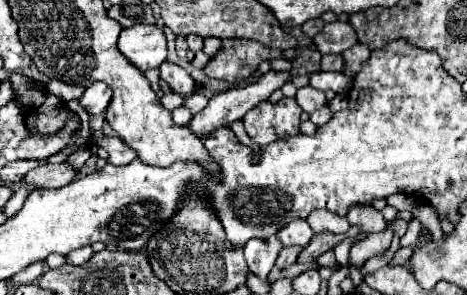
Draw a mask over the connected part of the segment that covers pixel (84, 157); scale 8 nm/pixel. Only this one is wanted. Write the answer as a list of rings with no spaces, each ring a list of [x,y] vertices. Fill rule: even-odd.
[[[90,149],[78,150],[71,154],[66,161],[69,162],[71,166],[78,169],[85,164],[91,155],[92,152]]]

